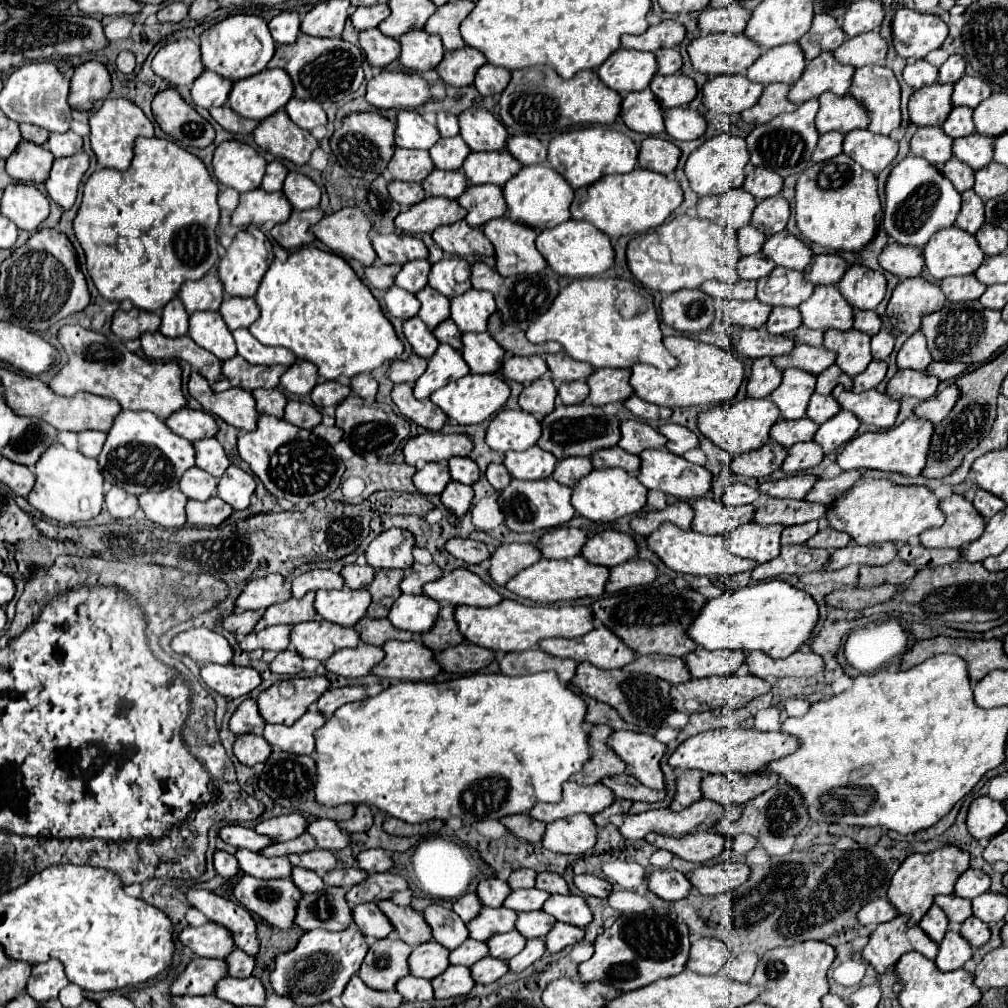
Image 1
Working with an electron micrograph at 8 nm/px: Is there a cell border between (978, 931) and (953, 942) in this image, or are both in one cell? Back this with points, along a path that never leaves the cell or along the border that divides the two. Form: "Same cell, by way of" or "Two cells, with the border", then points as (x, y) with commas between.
Two cells, with the border (961, 923), (961, 928), (959, 929), (960, 934), (971, 944), (971, 947), (973, 947), (974, 950)

